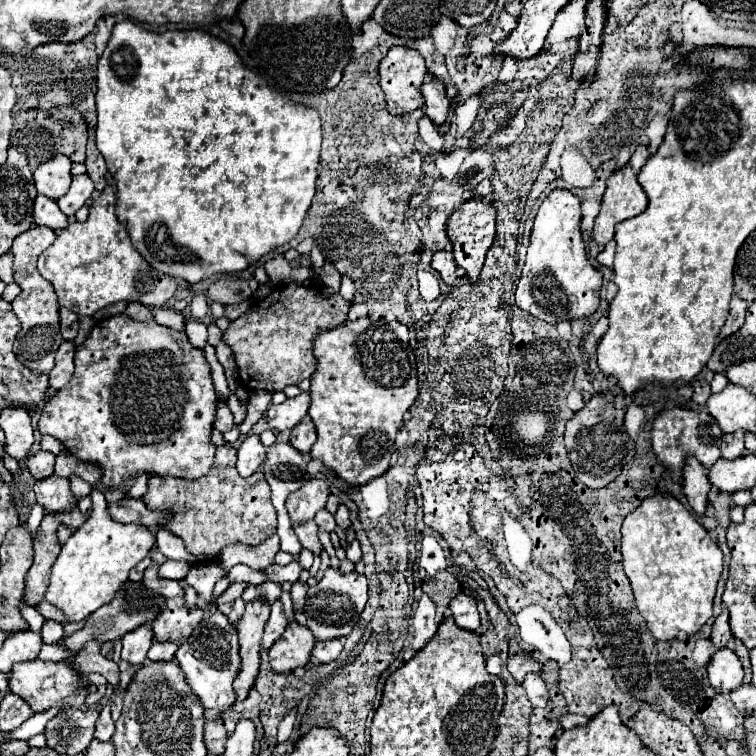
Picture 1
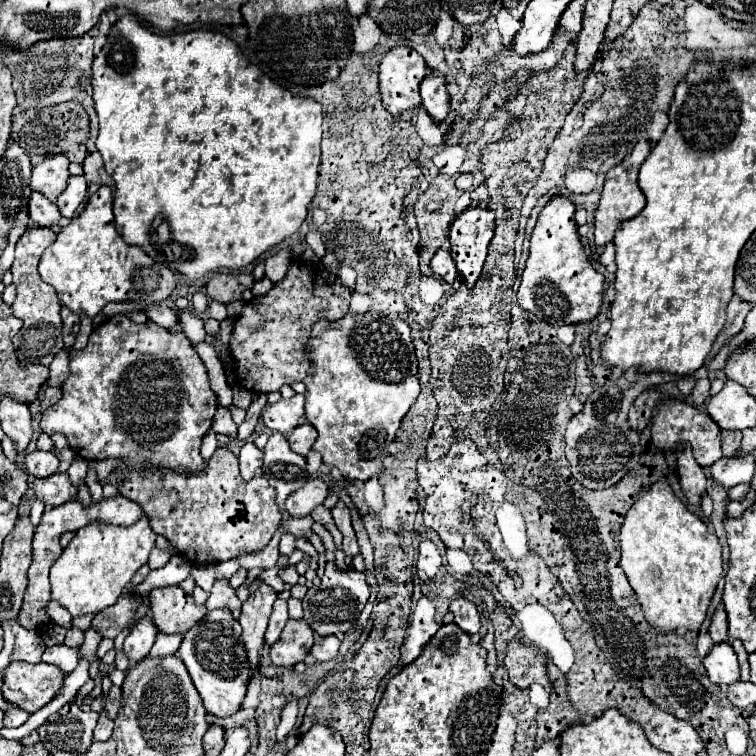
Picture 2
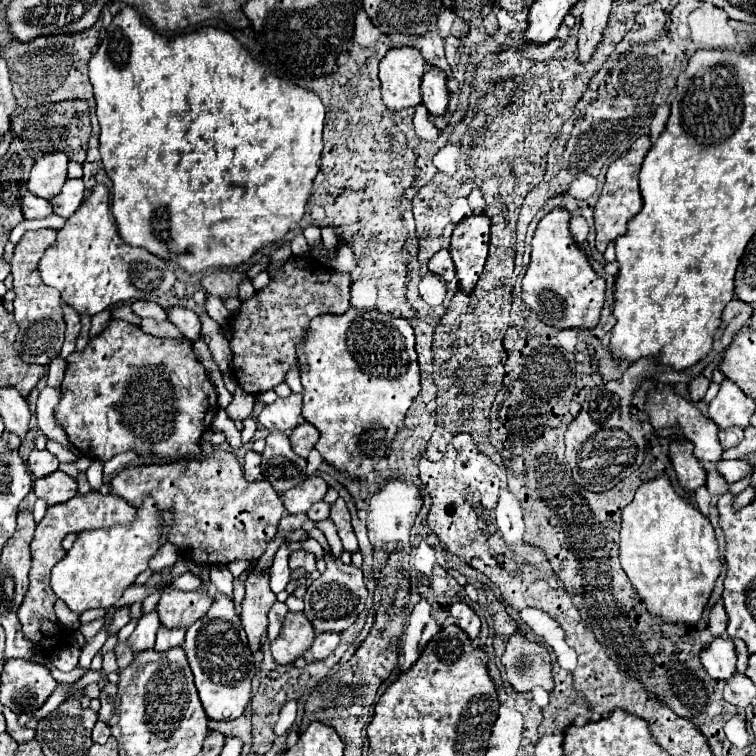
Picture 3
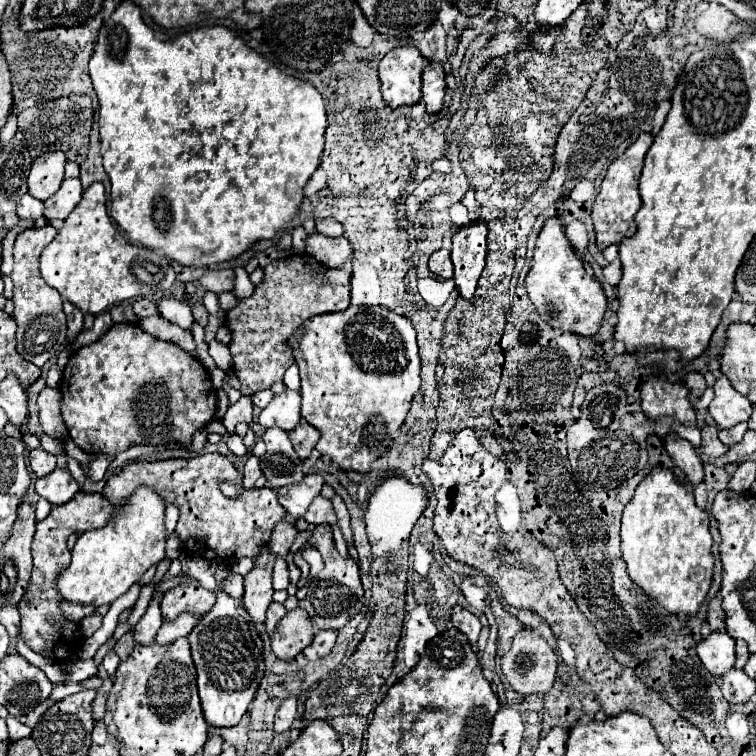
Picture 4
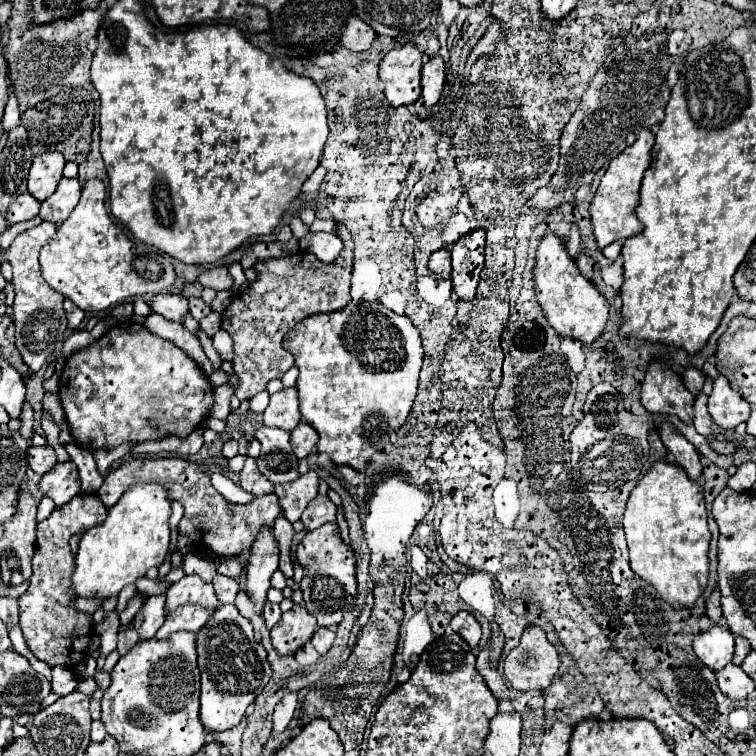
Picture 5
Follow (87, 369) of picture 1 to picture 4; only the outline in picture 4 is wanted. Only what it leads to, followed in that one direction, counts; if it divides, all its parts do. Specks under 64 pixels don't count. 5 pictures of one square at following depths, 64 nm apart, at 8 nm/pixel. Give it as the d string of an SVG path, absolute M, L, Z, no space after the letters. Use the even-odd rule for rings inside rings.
M114 324L96 342L74 350L62 372L60 392L68 434L88 454L116 456L134 444L178 442L188 446L192 434L202 430L216 414L216 390L206 368L180 346L146 334L138 324Z

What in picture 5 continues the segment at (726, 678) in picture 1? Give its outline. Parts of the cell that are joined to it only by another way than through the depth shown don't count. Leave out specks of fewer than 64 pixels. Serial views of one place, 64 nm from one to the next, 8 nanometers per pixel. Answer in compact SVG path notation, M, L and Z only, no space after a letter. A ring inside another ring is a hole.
M716 624L710 626L706 632L700 632L694 636L694 652L696 656L710 668L710 670L720 670L726 664L730 664L732 654L734 654L734 634L728 632L726 624Z

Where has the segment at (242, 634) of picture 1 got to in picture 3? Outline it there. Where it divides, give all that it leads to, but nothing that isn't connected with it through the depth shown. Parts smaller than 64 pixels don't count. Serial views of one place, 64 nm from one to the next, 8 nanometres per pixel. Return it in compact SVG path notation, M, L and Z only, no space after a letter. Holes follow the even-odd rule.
M252 570L252 574L244 580L246 596L242 602L242 626L248 634L248 642L252 650L260 648L262 636L266 634L268 626L268 610L276 602L276 594L270 590L268 584L268 570L258 572Z

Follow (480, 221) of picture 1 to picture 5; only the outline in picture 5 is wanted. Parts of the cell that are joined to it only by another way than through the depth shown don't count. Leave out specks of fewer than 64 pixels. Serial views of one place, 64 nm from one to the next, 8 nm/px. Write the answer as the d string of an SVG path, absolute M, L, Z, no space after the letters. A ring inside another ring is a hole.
M482 230L462 236L452 246L452 292L460 300L474 300L478 276L484 266L484 238Z

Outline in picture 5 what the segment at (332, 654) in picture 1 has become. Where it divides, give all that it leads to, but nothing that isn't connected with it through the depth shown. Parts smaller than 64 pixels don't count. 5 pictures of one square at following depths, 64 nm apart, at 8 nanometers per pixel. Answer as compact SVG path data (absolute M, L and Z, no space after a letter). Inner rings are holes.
M318 628L314 632L314 636L312 636L312 644L320 654L326 654L330 650L334 638L336 638L336 630L334 628Z

